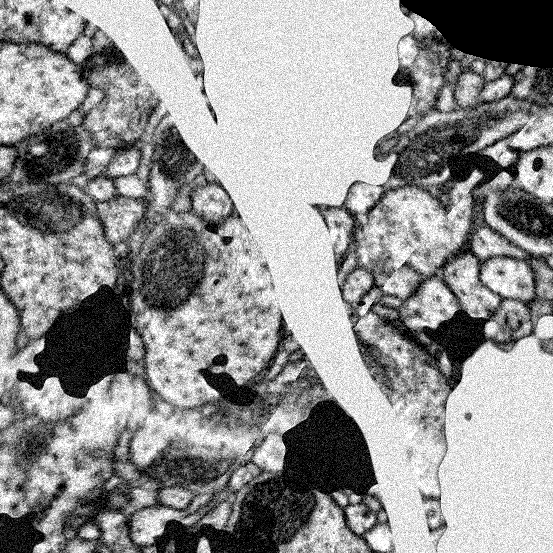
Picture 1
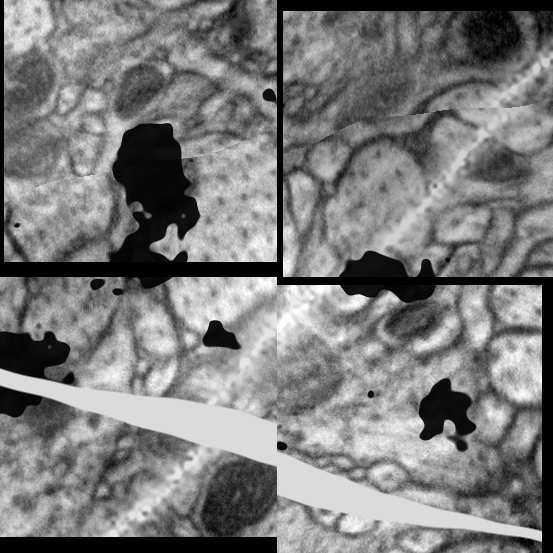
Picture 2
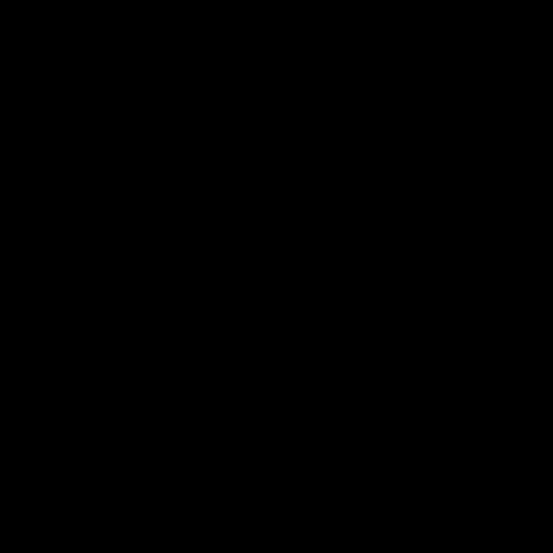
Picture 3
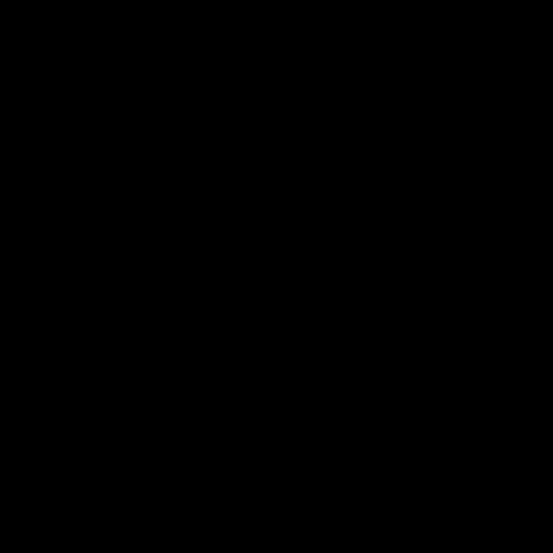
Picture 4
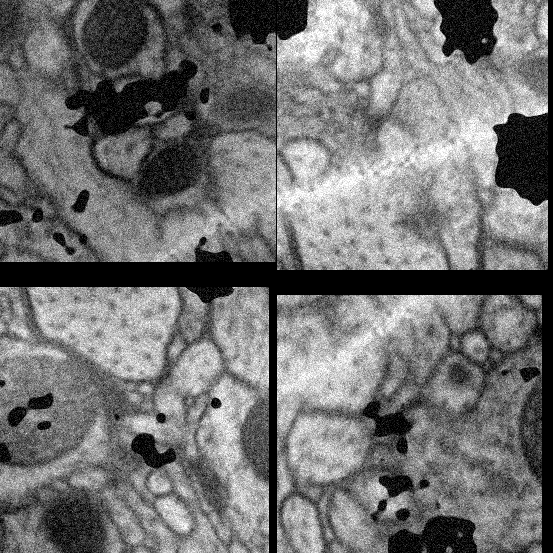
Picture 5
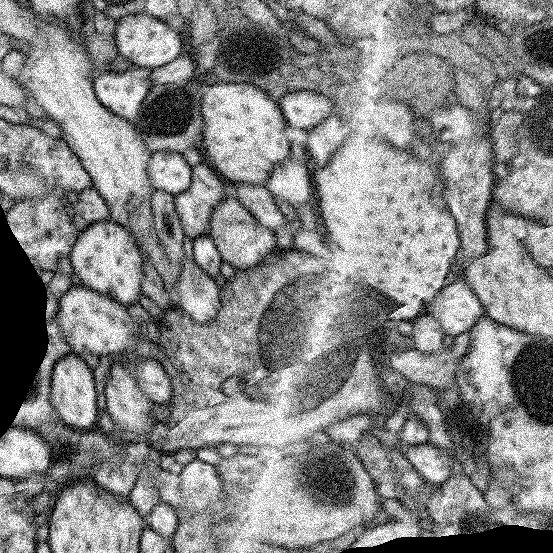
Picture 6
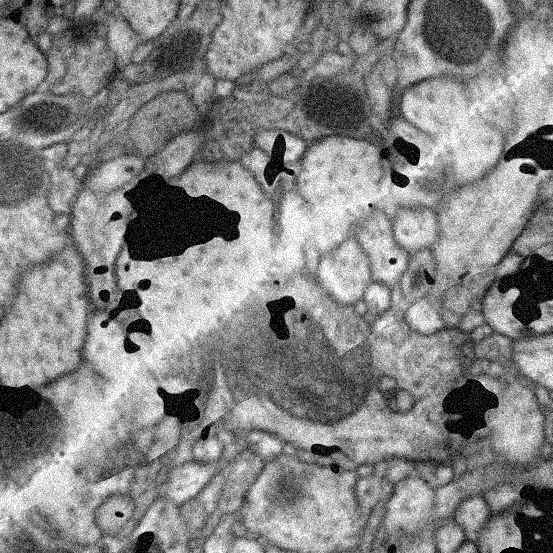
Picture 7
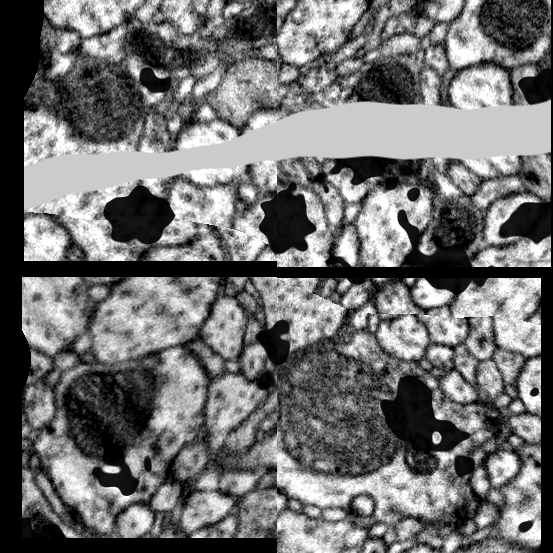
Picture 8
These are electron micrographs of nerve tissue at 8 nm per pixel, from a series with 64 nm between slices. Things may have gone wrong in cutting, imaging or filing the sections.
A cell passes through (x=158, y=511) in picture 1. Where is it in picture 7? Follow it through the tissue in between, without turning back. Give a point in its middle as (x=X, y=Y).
(x=186, y=481)

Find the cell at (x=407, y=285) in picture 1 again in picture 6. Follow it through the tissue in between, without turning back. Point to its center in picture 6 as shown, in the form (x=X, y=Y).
(x=258, y=200)

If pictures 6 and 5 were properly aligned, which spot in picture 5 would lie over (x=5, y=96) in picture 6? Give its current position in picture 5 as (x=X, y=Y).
(x=4, y=174)

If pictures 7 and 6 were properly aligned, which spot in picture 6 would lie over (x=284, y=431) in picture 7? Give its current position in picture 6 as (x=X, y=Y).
(x=329, y=420)

